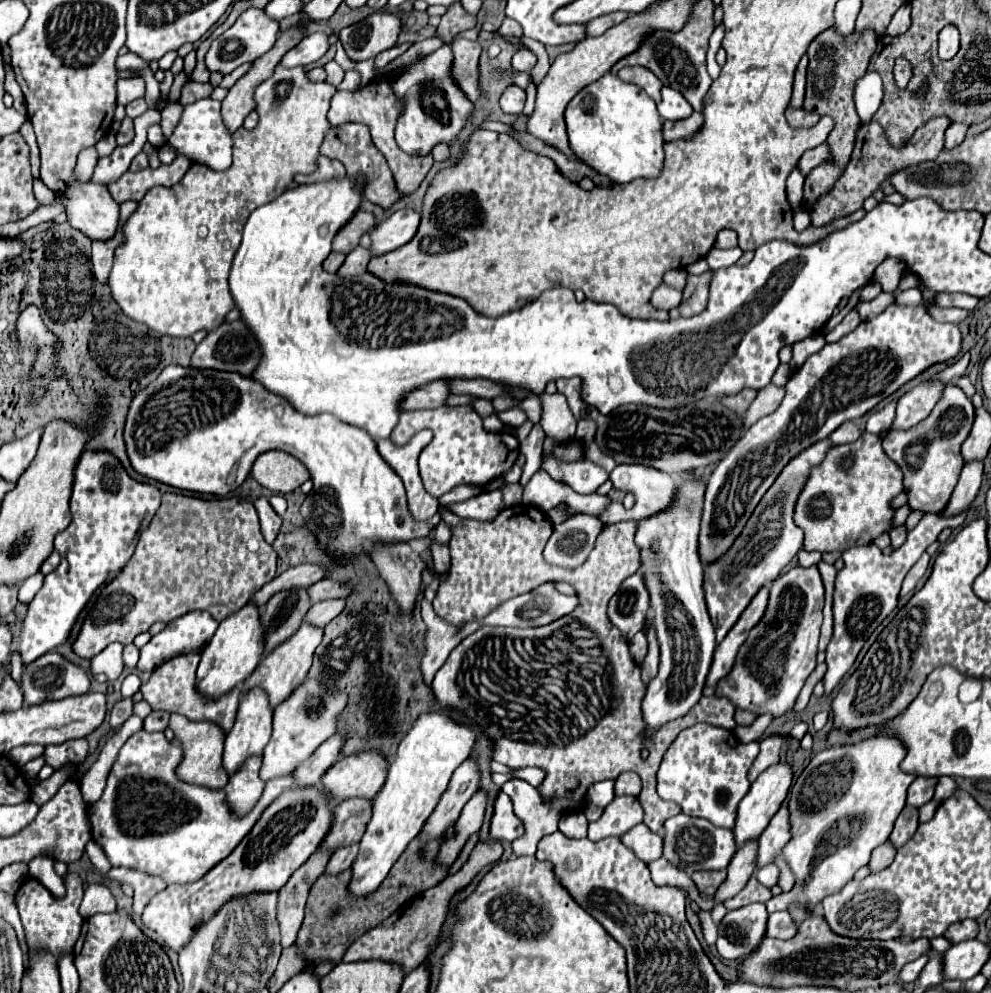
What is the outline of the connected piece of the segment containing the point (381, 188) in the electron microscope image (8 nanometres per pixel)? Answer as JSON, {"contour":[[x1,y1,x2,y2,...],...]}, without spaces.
{"contour":[[345,123,345,125,337,127,337,129,329,129,327,135,325,135,325,141,321,145,321,155,329,157,329,159,341,161,345,165,345,171,347,171,349,177,357,177,357,175,363,175,365,173,367,175,365,197,373,205,379,205,383,209,389,209,389,207,393,207,403,197,403,193,399,193,397,187,395,187,395,179,393,179,393,173,391,173,387,161,377,151,377,147,371,143,369,129,365,125]]}

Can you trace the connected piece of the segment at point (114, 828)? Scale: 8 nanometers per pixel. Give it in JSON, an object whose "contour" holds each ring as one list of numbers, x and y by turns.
{"contour":[[139,731,133,737,129,737,127,743,121,747,119,757,109,773,103,797,89,809,93,839,103,847,111,865,121,865,149,875,157,875,165,879,165,883,193,883,201,879,207,871,211,871,211,867,221,863,259,821,259,815,265,811,265,807,271,805,285,789,293,785,293,775,267,781,265,791,259,803,255,805,255,811,247,815,235,815,231,807,227,807,223,789,211,791,205,787,195,787,177,777,175,769,181,763,181,759,183,749,171,745,163,733]]}

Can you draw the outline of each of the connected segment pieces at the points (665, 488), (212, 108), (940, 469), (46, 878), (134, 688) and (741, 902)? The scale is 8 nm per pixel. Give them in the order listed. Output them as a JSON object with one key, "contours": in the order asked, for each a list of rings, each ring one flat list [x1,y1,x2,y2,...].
{"contours":[[[617,465,611,475,615,489,633,493,637,503,631,509,631,519,647,519,671,507,677,493,677,483,663,471,643,465]],[[201,99,195,103,189,103,183,109,181,121,177,123,173,135,169,137,169,143,177,149,177,153,185,155,193,165,205,165,213,171,225,171,231,167,231,151,233,141,227,139,227,127,221,117,221,102,214,99]],[[949,383,943,391,943,397,931,411,931,415,921,421,919,425,899,431,891,429,883,435,883,451,885,455,899,465,903,471,903,487,907,493,907,505,911,511,923,511,923,513,935,513,939,515,957,485,963,457,961,457,961,443,971,431,975,417,975,409,969,401,969,397,953,383]],[[39,855,29,861,29,873,33,879,43,883,43,887,51,889,51,893,57,895,57,899,61,899,65,895,65,883,63,883,63,877,55,873,53,865,55,865,55,859,51,855]],[[127,675,125,677,125,683,123,683,123,689,121,689,121,697,127,699,127,697,133,697,133,693,137,693,141,687,141,679,137,675]],[[753,875,753,877,747,881,747,885,745,885,735,897,725,899,723,905,727,907,727,911,731,911,731,909,745,907,745,905,749,905,749,903,767,903,771,897,773,897,773,895,771,895,771,889,765,887,765,885,761,885,761,883,757,881,757,877]]]}

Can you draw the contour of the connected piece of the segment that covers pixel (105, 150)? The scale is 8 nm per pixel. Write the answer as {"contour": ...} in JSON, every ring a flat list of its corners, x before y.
{"contour":[[106,135,97,142,97,144,95,145,95,148,99,156,104,157,104,156,110,155,116,146,117,144,116,144,115,136]]}

